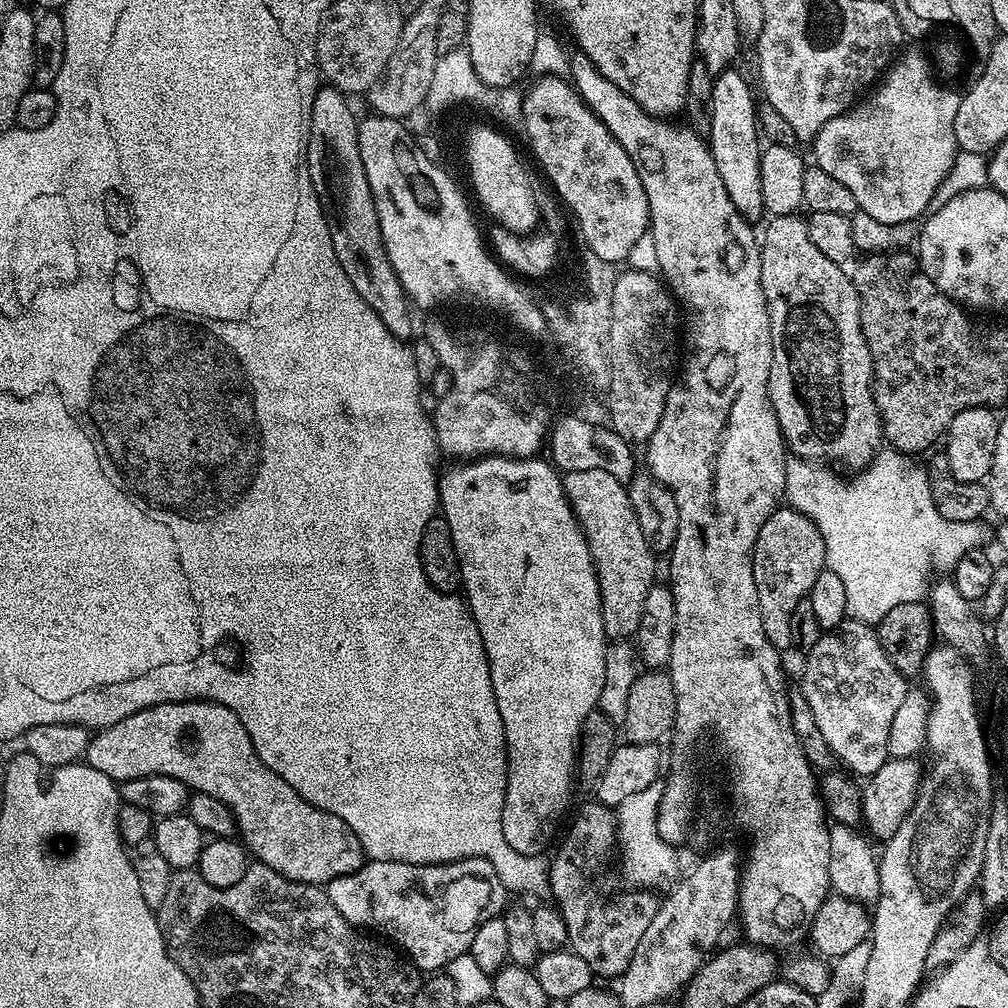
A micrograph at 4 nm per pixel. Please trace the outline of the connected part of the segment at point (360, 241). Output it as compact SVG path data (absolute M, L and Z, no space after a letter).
M317 87L312 109L310 110L310 122L306 125L306 171L310 174L312 195L316 196L320 203L320 215L328 227L328 237L330 238L330 242L334 242L336 261L342 266L342 270L346 270L346 278L350 278L352 289L358 290L361 300L364 300L368 304L368 307L376 311L378 318L382 318L384 331L392 333L393 336L403 337L405 335L404 328L408 328L412 324L413 309L410 307L410 301L407 294L404 293L404 287L398 278L398 274L394 274L394 266L390 266L390 258L386 254L386 246L382 242L382 230L378 226L378 210L374 210L374 194L370 194L370 182L366 182L366 166L362 166L362 154L358 150L358 116L352 113L352 108L348 105L348 100L349 97L345 93L338 91L334 87Z

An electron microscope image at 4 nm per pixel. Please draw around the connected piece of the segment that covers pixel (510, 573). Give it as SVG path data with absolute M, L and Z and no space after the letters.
M481 456L479 458L469 459L467 462L456 462L453 468L448 468L439 477L438 483L440 486L440 507L445 522L450 526L450 538L456 547L456 557L460 560L460 584L464 592L468 595L466 599L467 611L472 614L472 623L478 630L480 635L480 647L486 654L488 659L488 683L494 686L494 698L498 702L498 714L502 714L502 726L504 727L504 737L506 738L506 746L508 747L508 777L506 778L506 798L504 799L504 809L502 810L502 834L506 834L506 842L510 842L510 846L514 846L514 850L518 850L518 854L523 856L539 856L545 850L544 847L552 840L552 835L556 832L556 827L560 824L560 819L564 816L564 807L568 804L568 791L574 785L574 761L576 759L576 745L580 739L580 731L582 730L582 722L586 722L586 714L597 711L600 695L602 694L602 678L606 678L606 658L604 657L604 649L606 647L606 637L604 634L604 623L602 622L602 598L600 597L600 579L596 577L596 567L594 566L594 558L590 554L590 546L586 542L584 532L580 529L580 523L576 521L574 510L570 506L570 502L564 493L564 481L561 473L547 459L541 458L525 458L522 456Z

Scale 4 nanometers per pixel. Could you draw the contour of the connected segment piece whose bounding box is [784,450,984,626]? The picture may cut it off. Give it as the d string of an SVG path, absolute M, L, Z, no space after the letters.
M895 450L877 451L876 455L867 466L853 478L852 484L847 484L844 480L839 480L833 469L828 466L821 466L819 463L803 458L789 459L786 466L786 490L784 496L787 503L791 507L798 509L802 514L806 514L814 522L814 526L818 526L818 530L822 534L822 542L824 543L824 562L826 567L838 574L838 578L842 581L842 586L846 589L846 606L848 607L848 616L853 620L861 620L863 624L870 624L873 626L879 625L882 618L886 618L886 614L890 614L890 610L894 610L894 606L902 606L902 602L921 602L929 595L930 579L928 575L932 572L932 564L937 564L938 567L944 570L951 570L958 562L958 558L962 558L962 554L979 549L980 544L984 540L983 523L980 520L971 520L970 522L950 522L946 518L942 518L938 514L938 510L932 501L930 494L930 486L928 485L928 470L927 467L920 466L918 468L905 453L897 452Z

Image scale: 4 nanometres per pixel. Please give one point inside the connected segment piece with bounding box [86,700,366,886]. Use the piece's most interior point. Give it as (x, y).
(200, 742)

